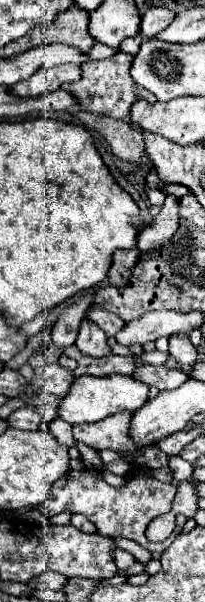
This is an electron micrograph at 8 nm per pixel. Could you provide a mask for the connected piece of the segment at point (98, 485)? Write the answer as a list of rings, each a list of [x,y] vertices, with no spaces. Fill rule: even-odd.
[[[82,468],[82,470],[70,470],[68,474],[58,478],[54,488],[52,488],[52,494],[40,506],[36,506],[36,509],[46,518],[52,518],[52,516],[56,516],[56,514],[60,514],[64,510],[84,514],[90,522],[94,522],[94,526],[98,528],[98,534],[124,536],[128,540],[138,542],[142,548],[146,548],[150,552],[164,552],[174,542],[174,538],[182,532],[186,516],[178,514],[176,516],[176,534],[166,538],[166,542],[152,542],[152,548],[150,548],[150,540],[146,538],[144,532],[146,532],[146,526],[154,518],[158,518],[158,516],[172,510],[174,494],[176,494],[176,486],[152,478],[148,474],[148,470],[140,470],[138,480],[130,480],[122,488],[114,488],[108,482],[104,482],[102,470]],[[178,518],[182,518],[182,520],[178,520]]]

